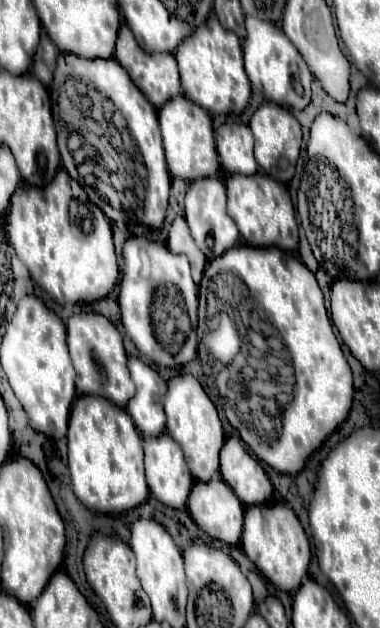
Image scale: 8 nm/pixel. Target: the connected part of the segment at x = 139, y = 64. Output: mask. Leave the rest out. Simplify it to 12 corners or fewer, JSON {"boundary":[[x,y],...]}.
{"boundary":[[126,24],[114,58],[160,108],[180,94],[170,52],[142,52]]}

